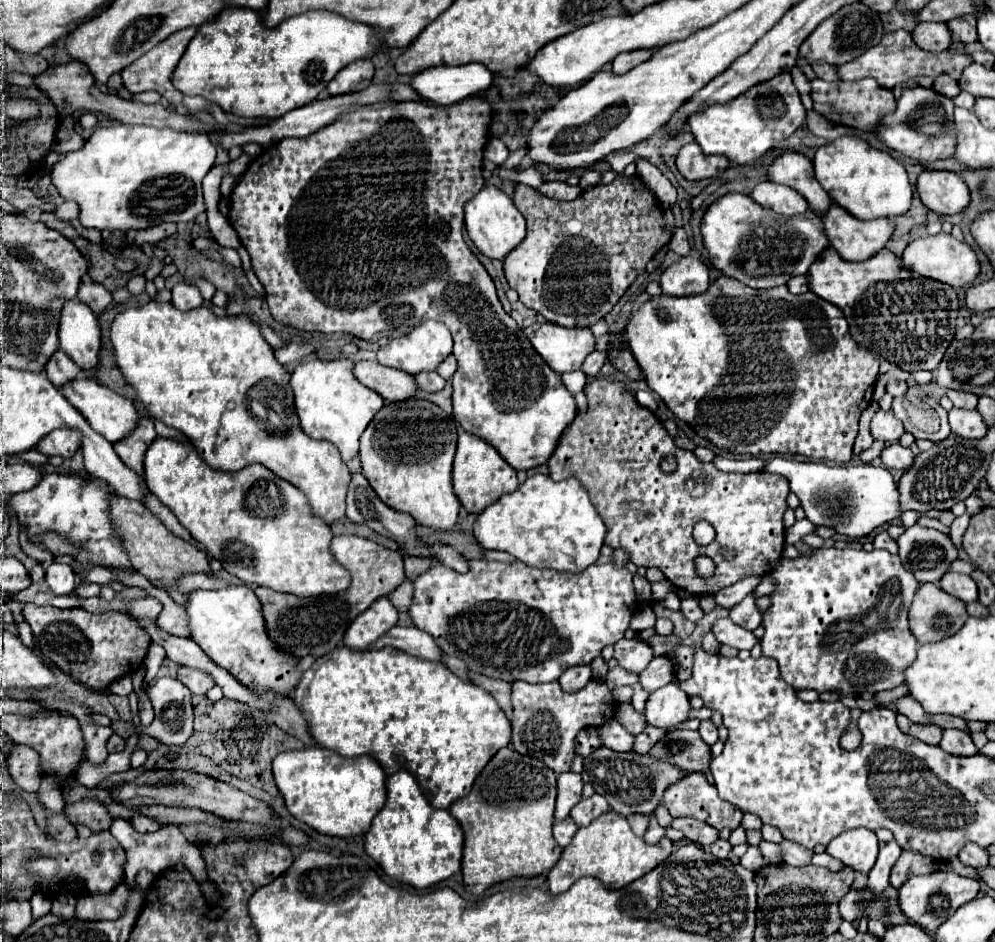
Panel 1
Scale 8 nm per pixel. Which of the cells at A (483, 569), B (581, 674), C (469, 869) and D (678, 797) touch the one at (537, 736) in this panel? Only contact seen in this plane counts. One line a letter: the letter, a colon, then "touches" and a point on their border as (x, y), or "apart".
A: touches (534, 682)
B: touches (571, 693)
C: touches (534, 757)
D: apart

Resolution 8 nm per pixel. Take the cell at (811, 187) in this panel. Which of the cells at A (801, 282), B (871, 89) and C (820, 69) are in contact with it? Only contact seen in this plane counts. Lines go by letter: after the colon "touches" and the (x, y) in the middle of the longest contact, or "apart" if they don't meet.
A: apart
B: apart
C: apart

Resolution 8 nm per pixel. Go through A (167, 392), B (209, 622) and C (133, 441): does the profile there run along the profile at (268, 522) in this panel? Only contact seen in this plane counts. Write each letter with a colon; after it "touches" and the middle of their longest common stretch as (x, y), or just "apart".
A: touches (270, 471)
B: touches (245, 583)
C: touches (144, 456)

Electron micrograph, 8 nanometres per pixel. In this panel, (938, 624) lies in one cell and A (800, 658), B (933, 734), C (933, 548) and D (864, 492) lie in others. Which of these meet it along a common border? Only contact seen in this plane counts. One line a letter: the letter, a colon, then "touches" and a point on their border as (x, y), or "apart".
A: touches (907, 617)
B: apart
C: touches (929, 582)
D: apart

